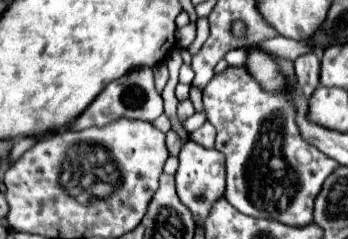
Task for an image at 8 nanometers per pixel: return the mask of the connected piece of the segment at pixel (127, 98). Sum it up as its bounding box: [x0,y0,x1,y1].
[70,68,162,130]

